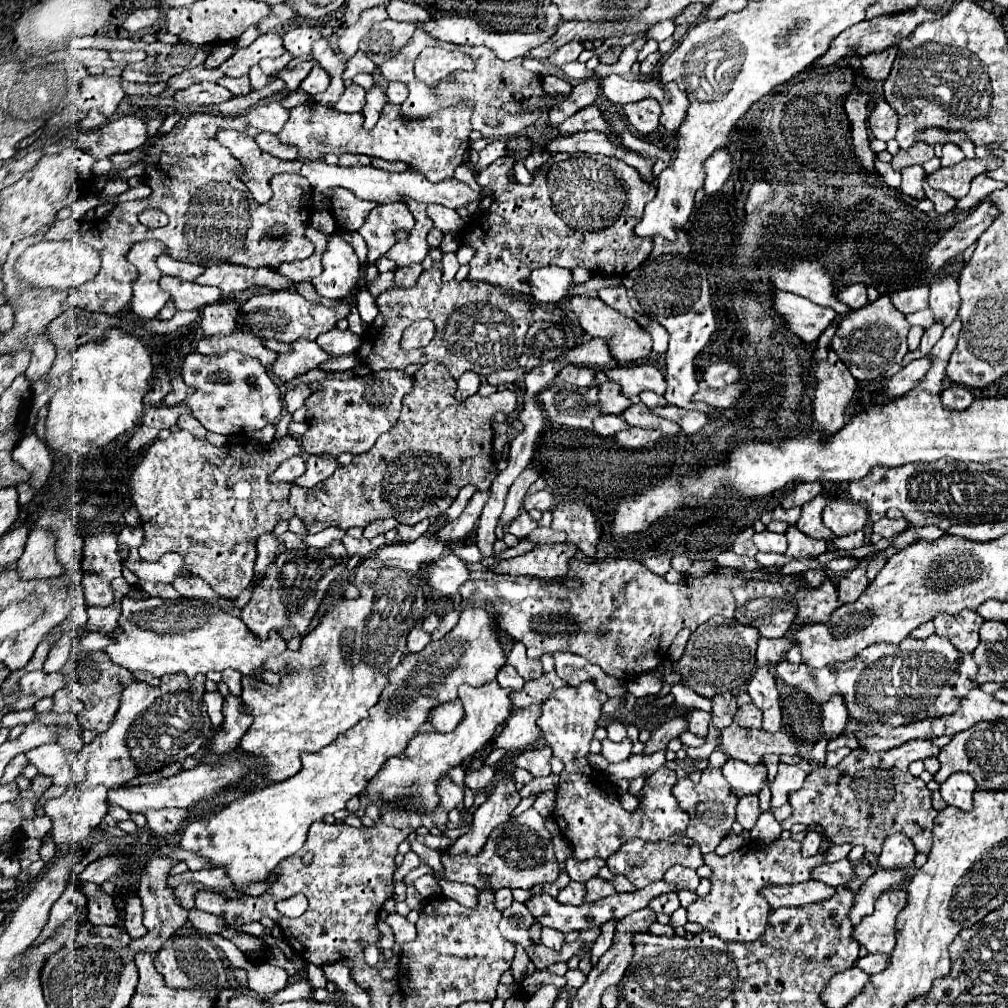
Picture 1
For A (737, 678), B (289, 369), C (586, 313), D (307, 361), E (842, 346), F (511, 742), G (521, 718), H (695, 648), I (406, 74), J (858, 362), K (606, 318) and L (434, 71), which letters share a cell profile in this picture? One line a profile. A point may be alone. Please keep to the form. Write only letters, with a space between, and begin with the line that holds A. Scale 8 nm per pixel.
A H
B D
C K
E J
F G
I
L

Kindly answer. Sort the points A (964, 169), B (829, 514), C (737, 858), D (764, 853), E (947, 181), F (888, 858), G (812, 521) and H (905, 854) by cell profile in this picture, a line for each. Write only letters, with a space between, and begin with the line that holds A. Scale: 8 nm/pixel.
A E
B
C D
F H
G

